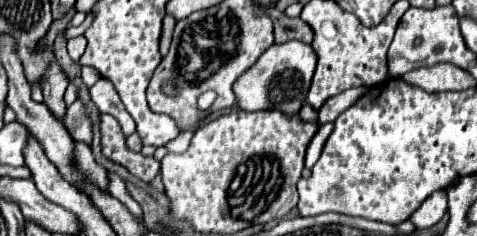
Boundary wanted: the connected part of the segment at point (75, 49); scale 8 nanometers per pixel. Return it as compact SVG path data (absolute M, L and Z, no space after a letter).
M84 35L74 37L74 39L68 41L68 55L70 55L74 61L78 61L78 59L82 57L84 49L86 49L86 37L84 37Z

